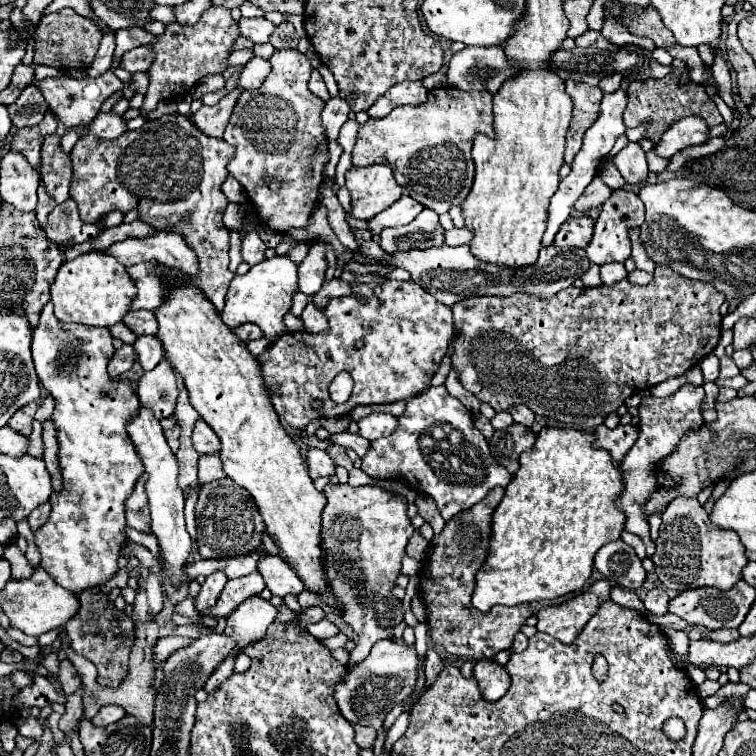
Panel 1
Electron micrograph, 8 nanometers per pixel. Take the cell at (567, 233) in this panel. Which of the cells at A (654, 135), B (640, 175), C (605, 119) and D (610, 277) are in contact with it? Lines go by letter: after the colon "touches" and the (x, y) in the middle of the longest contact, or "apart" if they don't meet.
A: apart
B: apart
C: touches (559, 228)
D: apart

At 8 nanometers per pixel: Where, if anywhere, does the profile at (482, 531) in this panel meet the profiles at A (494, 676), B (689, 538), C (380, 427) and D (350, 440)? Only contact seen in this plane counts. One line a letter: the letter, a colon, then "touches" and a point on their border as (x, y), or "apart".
A: touches (483, 658)
B: apart
C: apart
D: apart

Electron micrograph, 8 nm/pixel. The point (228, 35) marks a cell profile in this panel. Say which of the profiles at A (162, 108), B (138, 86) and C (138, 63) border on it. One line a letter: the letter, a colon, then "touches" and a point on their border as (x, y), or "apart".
A: touches (158, 103)
B: touches (148, 84)
C: touches (154, 57)

